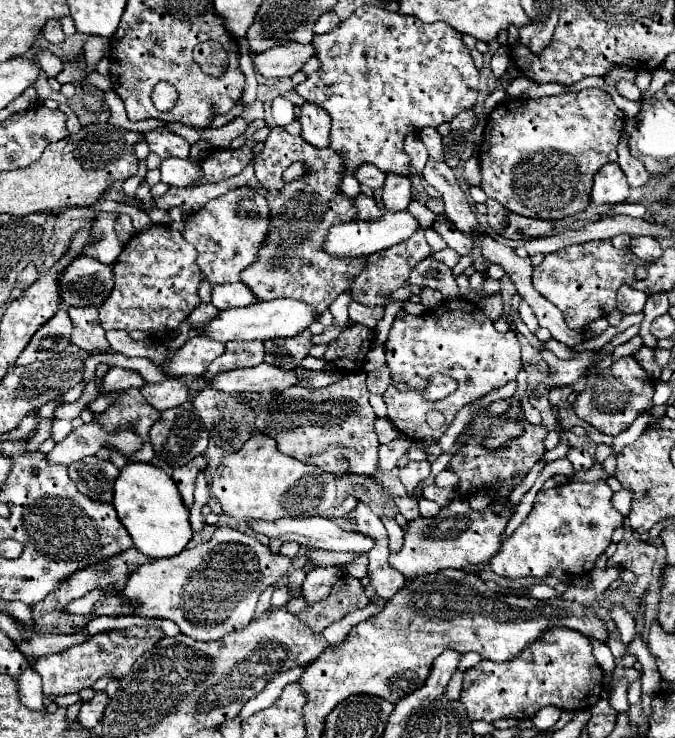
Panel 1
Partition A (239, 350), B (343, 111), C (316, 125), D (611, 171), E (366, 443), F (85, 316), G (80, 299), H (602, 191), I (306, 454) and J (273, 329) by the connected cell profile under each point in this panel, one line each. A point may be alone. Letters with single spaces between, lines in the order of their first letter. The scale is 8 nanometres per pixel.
A
B
C
D H
E I
F
G
J

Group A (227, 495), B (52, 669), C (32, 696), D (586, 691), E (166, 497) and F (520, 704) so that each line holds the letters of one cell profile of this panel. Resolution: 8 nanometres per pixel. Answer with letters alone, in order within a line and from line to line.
A
B
C
D F
E

